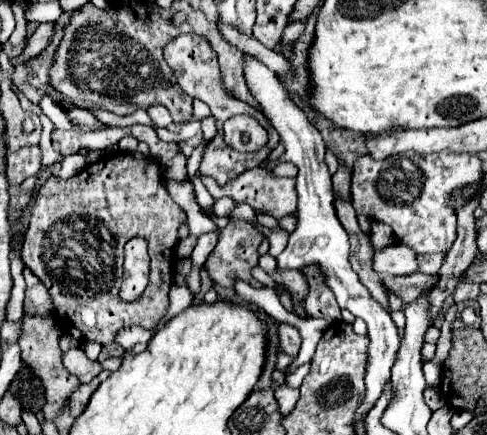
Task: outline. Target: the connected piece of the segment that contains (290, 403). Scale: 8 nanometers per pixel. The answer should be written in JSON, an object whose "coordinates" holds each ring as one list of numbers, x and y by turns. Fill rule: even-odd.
{"coordinates":[[283,384,283,386,279,386,275,390,275,398,277,398,279,406,281,406,281,414,289,414,289,410,295,406,295,402,299,398,299,390,293,390,287,384]]}

